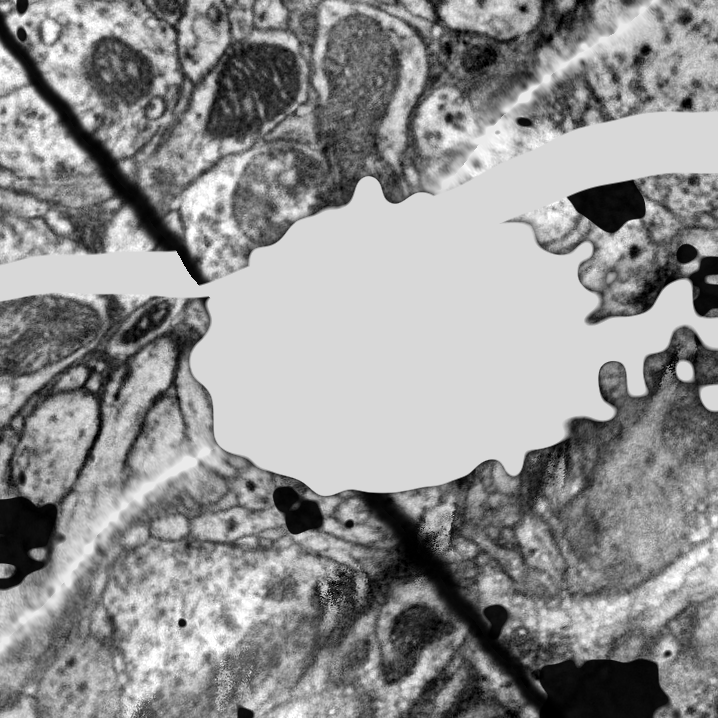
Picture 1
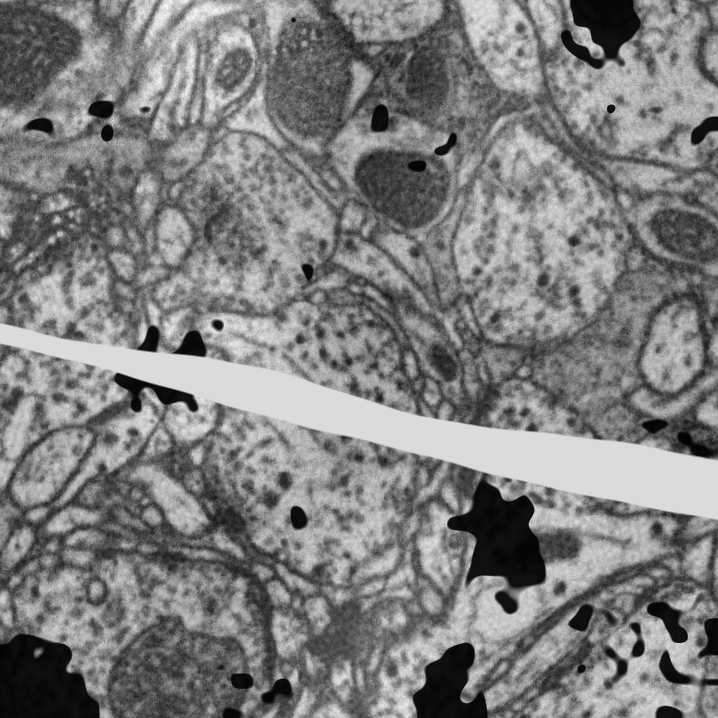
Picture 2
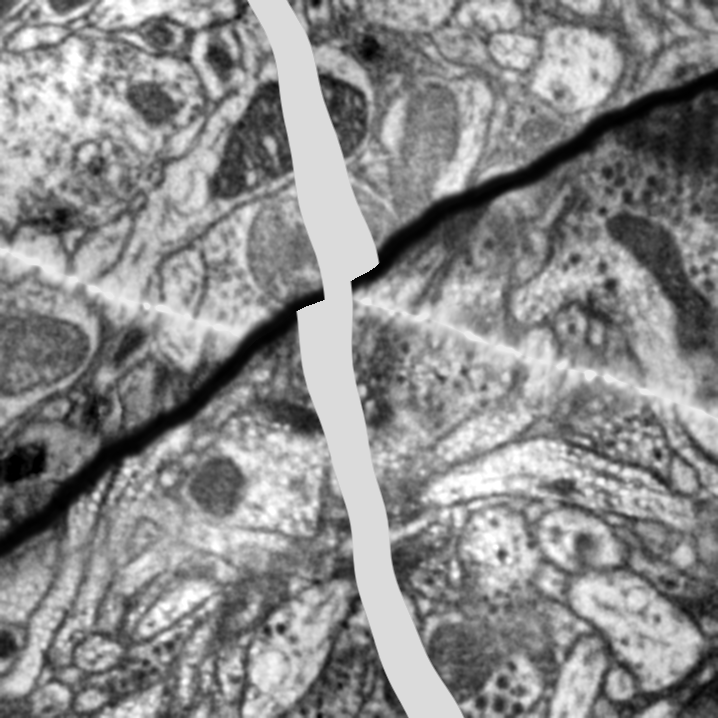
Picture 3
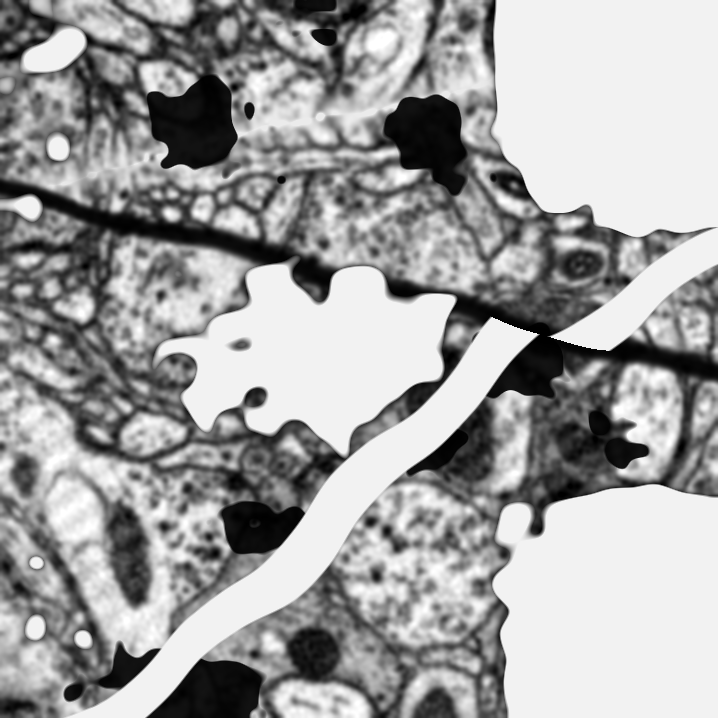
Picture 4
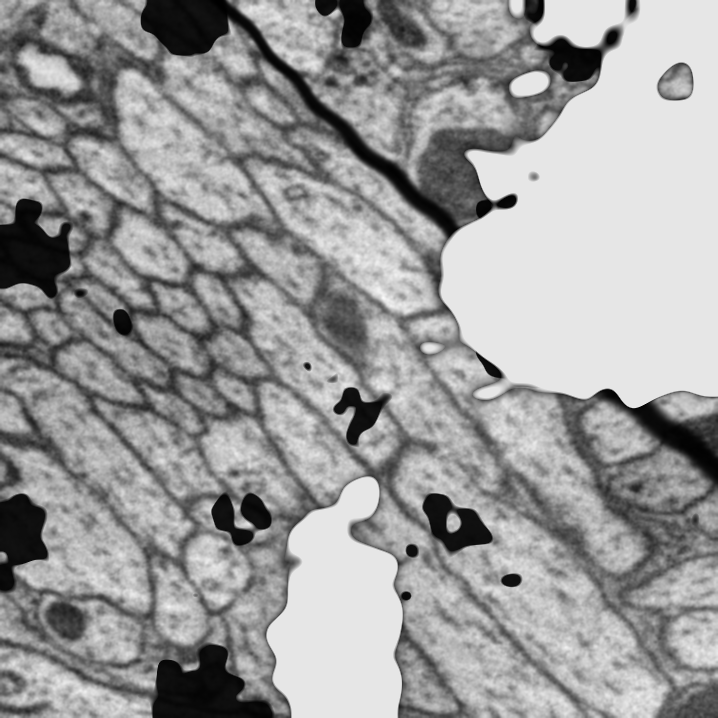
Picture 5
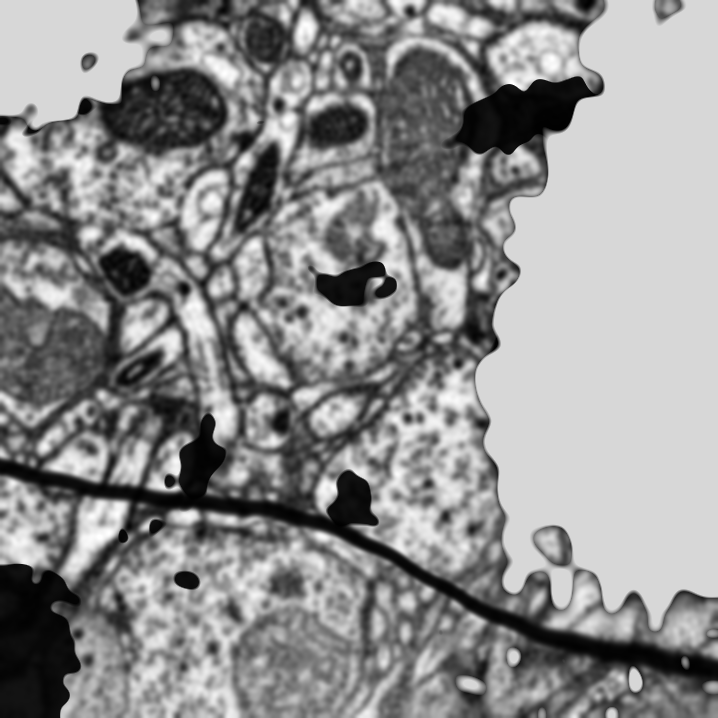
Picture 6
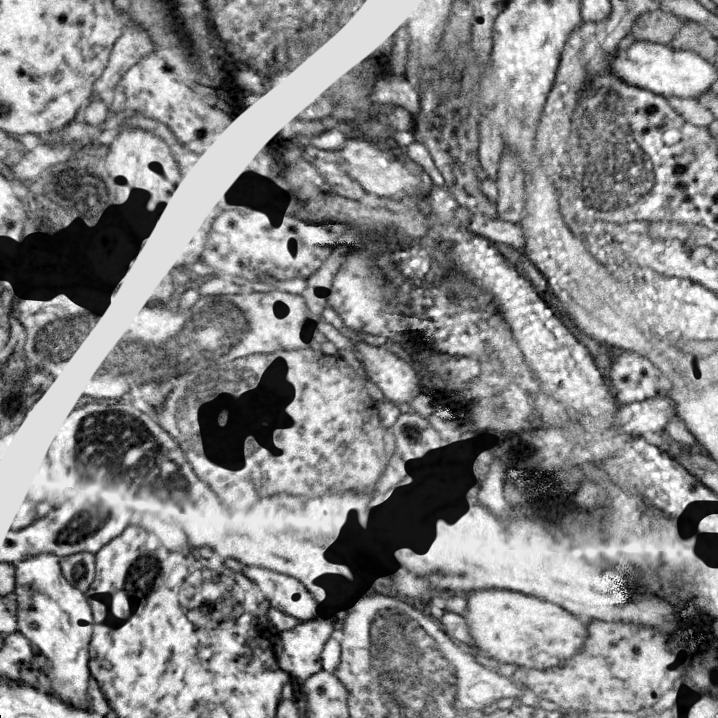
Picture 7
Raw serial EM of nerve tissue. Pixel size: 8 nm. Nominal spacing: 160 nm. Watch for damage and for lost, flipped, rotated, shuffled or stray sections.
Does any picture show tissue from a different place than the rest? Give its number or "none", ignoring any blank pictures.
5

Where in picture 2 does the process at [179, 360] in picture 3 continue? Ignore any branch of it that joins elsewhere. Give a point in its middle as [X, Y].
[311, 463]

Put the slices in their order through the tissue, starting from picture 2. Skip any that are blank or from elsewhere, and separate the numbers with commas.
2, 4, 6, 1, 7, 3

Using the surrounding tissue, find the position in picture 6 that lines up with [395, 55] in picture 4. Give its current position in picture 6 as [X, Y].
[139, 251]

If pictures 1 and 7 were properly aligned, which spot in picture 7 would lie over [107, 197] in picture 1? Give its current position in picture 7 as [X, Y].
[299, 612]

